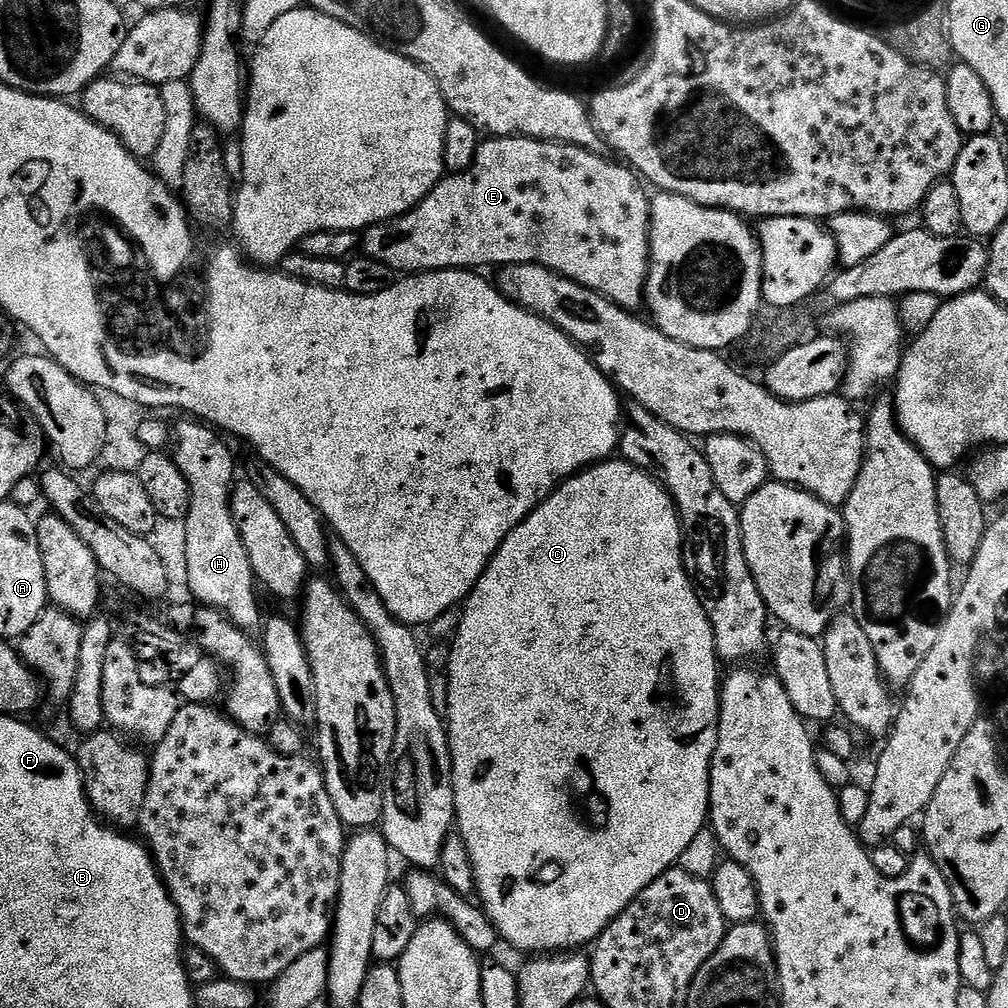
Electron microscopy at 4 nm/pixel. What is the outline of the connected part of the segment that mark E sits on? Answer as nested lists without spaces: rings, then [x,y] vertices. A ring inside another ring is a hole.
[[[497,136],[495,138],[481,139],[478,150],[474,154],[474,162],[465,172],[445,175],[444,179],[438,181],[434,186],[434,190],[430,190],[430,194],[426,194],[426,198],[422,198],[422,202],[418,202],[418,206],[414,206],[405,216],[399,216],[396,220],[387,220],[385,224],[375,224],[372,228],[365,228],[362,233],[362,252],[371,260],[382,262],[386,266],[392,268],[396,274],[419,274],[421,272],[441,272],[444,268],[466,268],[469,270],[484,270],[487,264],[496,264],[495,266],[503,266],[506,264],[541,264],[546,266],[551,272],[559,272],[565,276],[567,280],[578,282],[582,286],[586,286],[590,290],[594,290],[600,296],[605,296],[607,300],[613,300],[619,308],[627,308],[629,310],[640,310],[645,307],[644,303],[644,283],[648,277],[648,206],[650,203],[649,193],[644,193],[645,185],[638,179],[637,173],[631,167],[625,166],[623,163],[617,162],[615,159],[603,160],[603,155],[595,152],[587,152],[584,148],[579,148],[573,144],[551,144],[549,140],[531,140],[525,136]]]

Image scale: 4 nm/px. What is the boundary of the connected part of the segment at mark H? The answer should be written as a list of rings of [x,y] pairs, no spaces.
[[[180,418],[172,428],[174,447],[170,455],[178,470],[186,474],[190,486],[190,510],[183,520],[186,526],[186,559],[189,571],[187,591],[191,599],[218,610],[238,630],[253,638],[262,631],[260,602],[256,598],[258,581],[252,573],[250,558],[246,558],[246,546],[242,546],[242,534],[234,522],[230,510],[232,485],[236,472],[236,460],[228,444],[215,427],[195,418]]]

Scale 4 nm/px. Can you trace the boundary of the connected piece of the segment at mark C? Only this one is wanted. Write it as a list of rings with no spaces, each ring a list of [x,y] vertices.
[[[609,458],[609,459],[606,459],[606,460],[601,460],[601,461],[600,461],[600,463],[599,463],[599,464],[594,464],[594,465],[592,465],[592,467],[591,467],[591,468],[585,468],[585,469],[584,469],[584,471],[583,471],[583,472],[577,472],[577,473],[576,473],[576,475],[574,475],[574,476],[571,476],[571,478],[570,478],[570,479],[568,479],[568,480],[565,480],[565,481],[564,481],[564,483],[562,483],[562,484],[557,484],[557,485],[556,485],[556,487],[555,487],[555,488],[553,488],[553,490],[552,490],[552,492],[551,492],[551,494],[549,494],[549,496],[548,496],[548,497],[547,497],[547,498],[546,498],[546,499],[545,499],[545,500],[541,500],[541,501],[540,501],[540,505],[538,505],[538,507],[537,507],[537,508],[535,508],[535,510],[534,510],[534,511],[533,511],[533,512],[532,512],[532,513],[530,513],[530,515],[529,515],[529,516],[528,516],[528,517],[527,517],[527,518],[525,518],[525,520],[523,520],[523,521],[522,521],[522,523],[520,523],[520,525],[518,525],[518,526],[517,526],[517,527],[516,527],[516,528],[515,528],[515,530],[514,530],[514,531],[512,531],[512,532],[511,532],[511,534],[509,534],[509,536],[508,536],[508,537],[506,537],[506,538],[505,538],[505,540],[504,540],[504,541],[503,541],[503,542],[502,542],[502,546],[498,546],[498,550],[497,550],[497,551],[496,551],[496,552],[495,552],[495,553],[494,553],[494,554],[493,554],[493,555],[492,555],[492,561],[490,561],[490,563],[489,563],[489,564],[488,564],[488,565],[487,565],[487,566],[486,566],[486,570],[485,570],[485,571],[484,571],[484,573],[483,573],[483,574],[482,574],[482,578],[478,578],[478,582],[477,582],[477,583],[476,583],[476,585],[475,585],[475,586],[474,586],[474,590],[473,590],[473,591],[472,591],[472,593],[470,593],[470,594],[469,594],[469,595],[468,595],[468,599],[467,599],[467,600],[465,600],[465,601],[464,601],[464,603],[463,603],[463,605],[462,605],[462,611],[461,611],[461,613],[460,613],[460,625],[459,625],[459,626],[458,626],[458,630],[457,630],[457,631],[456,631],[456,635],[455,635],[455,636],[453,636],[453,637],[451,637],[451,640],[450,640],[450,645],[451,645],[451,652],[450,652],[450,654],[449,654],[449,664],[448,664],[448,667],[447,667],[447,669],[446,669],[446,675],[447,675],[447,677],[448,677],[448,711],[447,711],[447,713],[446,713],[446,727],[447,727],[447,729],[448,729],[448,749],[449,749],[449,750],[450,750],[450,754],[451,754],[451,755],[452,755],[452,785],[453,785],[453,786],[454,786],[454,794],[455,794],[455,795],[456,795],[456,818],[455,818],[455,821],[454,821],[454,824],[455,824],[455,827],[456,827],[456,828],[457,828],[457,829],[458,829],[458,835],[459,835],[459,836],[460,836],[460,837],[461,837],[461,838],[463,838],[463,840],[464,840],[464,841],[465,841],[465,842],[466,842],[466,850],[467,850],[467,851],[468,851],[468,857],[469,857],[469,858],[470,858],[470,862],[471,862],[471,863],[472,863],[472,873],[473,873],[473,874],[474,874],[474,882],[475,882],[475,883],[476,883],[476,891],[475,891],[475,895],[476,895],[476,896],[477,896],[477,897],[478,897],[478,903],[479,903],[479,905],[480,905],[480,907],[481,907],[481,908],[483,908],[483,910],[484,910],[484,913],[486,913],[486,915],[488,915],[488,917],[489,917],[489,918],[490,918],[490,922],[491,922],[491,923],[492,923],[492,925],[494,925],[494,926],[495,926],[495,927],[496,927],[496,931],[497,931],[497,933],[498,933],[498,936],[499,936],[499,939],[500,939],[500,940],[501,940],[501,941],[503,941],[503,943],[504,943],[504,940],[505,940],[505,942],[506,942],[506,943],[508,943],[508,944],[513,944],[513,946],[514,946],[514,947],[516,947],[516,948],[521,948],[521,950],[522,950],[522,951],[524,951],[524,952],[528,952],[528,953],[524,953],[524,954],[555,954],[555,953],[557,953],[557,952],[559,952],[559,951],[561,951],[561,950],[580,950],[580,949],[583,949],[583,948],[584,948],[584,947],[585,947],[585,946],[584,946],[584,945],[583,945],[583,944],[588,944],[588,945],[591,945],[591,944],[592,944],[592,943],[593,943],[593,942],[594,942],[594,941],[596,941],[596,940],[597,940],[597,938],[598,938],[598,937],[599,937],[599,936],[600,936],[600,935],[601,935],[601,934],[602,934],[602,933],[604,933],[604,931],[605,931],[605,930],[606,930],[606,926],[610,926],[610,922],[614,922],[614,918],[618,918],[618,917],[619,917],[619,916],[621,916],[621,915],[622,915],[622,913],[623,913],[623,912],[625,912],[625,910],[627,910],[627,909],[628,909],[628,907],[629,907],[629,906],[630,906],[630,902],[634,902],[634,898],[638,898],[638,894],[642,894],[642,890],[646,890],[646,886],[650,886],[650,882],[654,882],[654,878],[658,878],[658,877],[659,877],[659,876],[660,876],[660,875],[662,875],[662,874],[663,874],[663,872],[664,872],[664,871],[666,871],[666,869],[667,869],[667,868],[674,868],[674,867],[677,867],[677,865],[679,865],[679,863],[680,863],[680,859],[681,859],[681,858],[682,858],[682,850],[686,850],[686,846],[690,846],[690,842],[691,842],[691,840],[693,840],[693,839],[694,839],[694,837],[696,837],[696,835],[698,835],[698,833],[700,833],[700,832],[701,832],[701,831],[702,831],[702,829],[703,829],[703,828],[704,828],[704,827],[705,827],[705,826],[706,826],[706,825],[707,825],[707,824],[708,824],[708,794],[709,794],[709,792],[710,792],[710,770],[711,770],[711,769],[712,769],[712,755],[713,755],[713,754],[714,754],[714,750],[715,750],[715,749],[716,749],[716,743],[717,743],[717,742],[718,742],[718,726],[719,726],[719,725],[720,725],[720,689],[721,689],[721,687],[722,687],[722,671],[721,671],[721,672],[720,672],[720,668],[719,668],[719,666],[720,666],[720,667],[721,667],[721,665],[720,665],[720,664],[719,664],[719,663],[718,663],[718,657],[717,657],[717,654],[716,654],[716,643],[715,643],[715,642],[714,642],[714,630],[713,630],[713,629],[712,629],[712,627],[711,627],[711,626],[710,626],[710,622],[709,622],[709,621],[708,621],[708,615],[707,615],[707,614],[706,614],[706,610],[705,610],[705,609],[704,609],[704,602],[703,602],[703,600],[701,600],[701,599],[700,599],[700,593],[699,593],[699,591],[697,591],[697,589],[696,589],[696,588],[695,588],[695,587],[694,587],[694,585],[693,585],[693,582],[692,582],[692,578],[691,578],[691,576],[689,576],[689,574],[688,574],[688,572],[687,572],[687,570],[686,570],[686,569],[685,569],[685,568],[684,568],[684,549],[683,549],[683,546],[684,546],[684,536],[683,536],[683,534],[681,534],[681,533],[680,533],[680,516],[679,516],[679,514],[678,514],[678,513],[677,513],[677,512],[676,512],[676,503],[674,503],[674,501],[672,501],[672,496],[671,496],[671,494],[669,494],[669,492],[667,492],[667,490],[665,490],[665,489],[664,489],[664,485],[663,485],[663,484],[661,484],[661,483],[660,483],[660,481],[659,481],[659,480],[657,480],[657,479],[656,479],[656,477],[655,477],[655,476],[653,476],[653,475],[651,475],[651,474],[649,474],[649,473],[647,473],[647,472],[645,472],[645,471],[644,471],[644,469],[642,469],[642,468],[635,468],[635,467],[634,467],[634,466],[633,466],[633,465],[632,465],[632,464],[629,464],[629,463],[628,463],[628,461],[627,461],[627,460],[625,460],[625,459],[623,459],[623,458]]]

